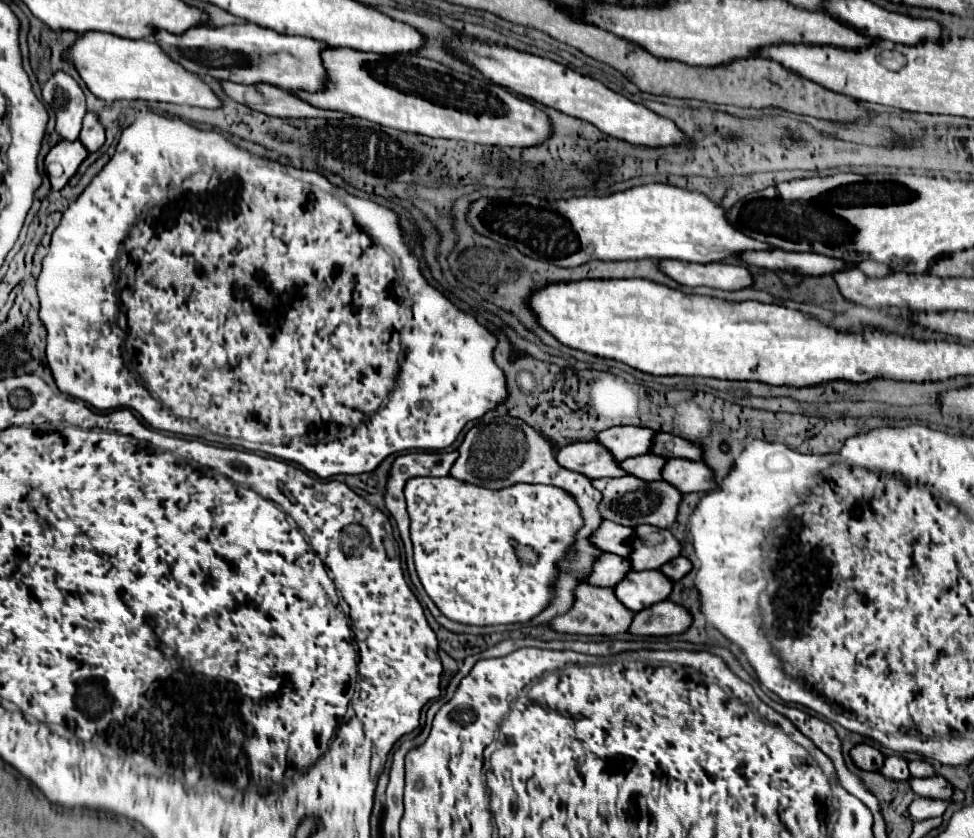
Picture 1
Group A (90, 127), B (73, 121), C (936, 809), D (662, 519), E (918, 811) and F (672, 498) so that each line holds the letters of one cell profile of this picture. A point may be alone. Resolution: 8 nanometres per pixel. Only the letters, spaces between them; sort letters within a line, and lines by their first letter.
A
B
C E
D F

